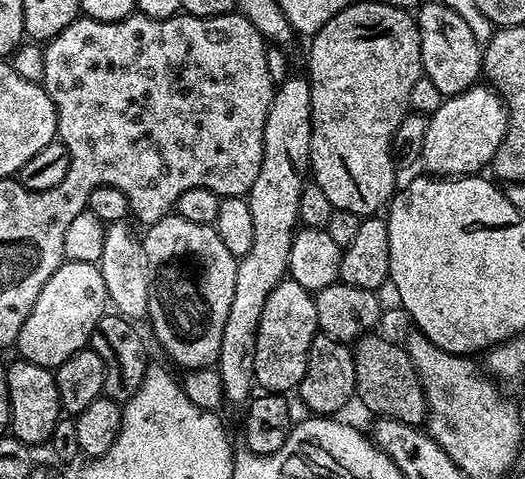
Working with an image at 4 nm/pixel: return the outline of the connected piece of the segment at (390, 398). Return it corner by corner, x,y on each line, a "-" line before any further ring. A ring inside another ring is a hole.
379,333
361,336
354,344
355,393
358,402
363,402
375,417
396,419
412,425
419,425
427,418
427,398
413,361
407,355
406,346
394,343

